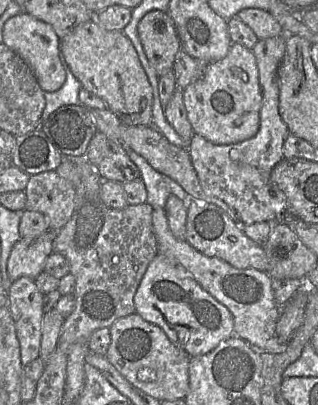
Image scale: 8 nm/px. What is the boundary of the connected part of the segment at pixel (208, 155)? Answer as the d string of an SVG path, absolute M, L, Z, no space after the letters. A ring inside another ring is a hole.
M277 79L262 88L259 119L260 126L256 135L243 142L217 145L194 133L188 144L191 163L204 193L227 204L245 225L259 222L277 223L285 213L285 202L269 193L270 174L284 158L283 145L289 134L279 115Z

